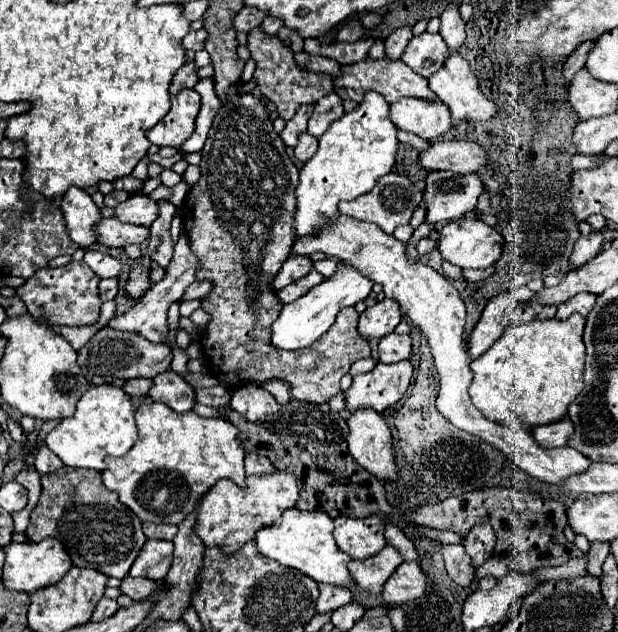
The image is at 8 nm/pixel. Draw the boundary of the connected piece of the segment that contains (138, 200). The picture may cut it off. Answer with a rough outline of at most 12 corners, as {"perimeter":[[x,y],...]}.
{"perimeter":[[131,194],[115,206],[115,218],[151,226],[157,204],[149,196]]}

